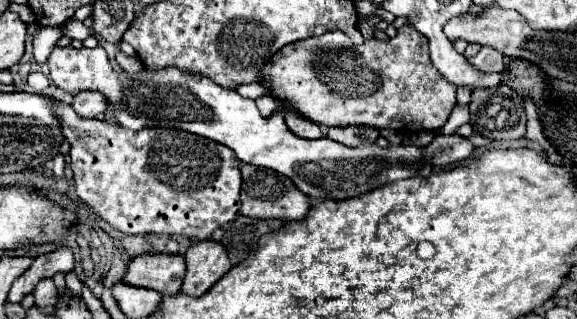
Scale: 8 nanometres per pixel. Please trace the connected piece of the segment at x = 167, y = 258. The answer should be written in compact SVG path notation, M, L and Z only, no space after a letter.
M165 253L143 254L129 263L123 281L133 287L155 289L161 295L179 293L185 277L183 255Z

